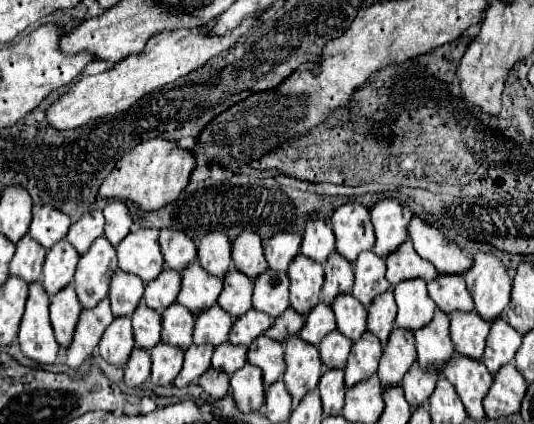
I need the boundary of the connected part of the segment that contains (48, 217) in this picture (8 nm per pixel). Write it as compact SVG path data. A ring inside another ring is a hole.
M42 206L34 212L28 234L36 240L44 250L50 250L56 242L60 242L70 230L70 218L52 206Z

